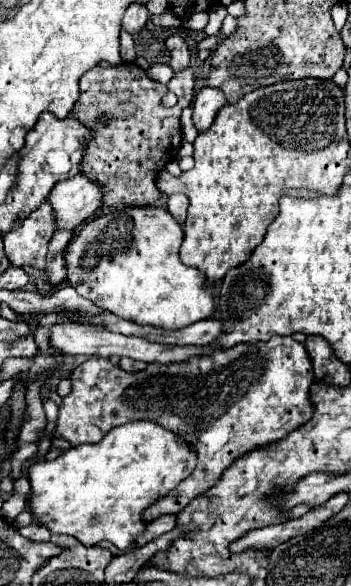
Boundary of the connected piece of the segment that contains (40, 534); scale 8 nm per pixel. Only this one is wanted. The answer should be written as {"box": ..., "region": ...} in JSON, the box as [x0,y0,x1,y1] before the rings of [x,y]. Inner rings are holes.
{"box":[18,524,50,542],"region":[[[30,524],[30,526],[24,526],[24,528],[18,528],[20,530],[20,534],[24,536],[24,538],[28,538],[28,540],[34,540],[34,542],[48,542],[50,540],[50,532],[48,532],[48,528],[42,528],[42,526],[38,526],[38,524]]]}

